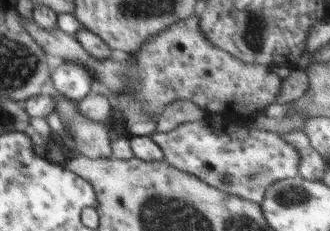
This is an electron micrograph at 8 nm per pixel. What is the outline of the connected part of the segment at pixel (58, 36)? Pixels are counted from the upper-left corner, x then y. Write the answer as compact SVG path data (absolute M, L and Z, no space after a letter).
M25 16L20 18L27 32L42 46L47 54L61 58L62 61L75 61L86 66L94 76L94 80L99 79L114 93L137 95L144 104L144 115L159 116L165 110L167 102L175 100L193 100L195 96L201 96L211 82L217 84L233 84L235 88L235 98L239 98L245 104L253 104L253 96L257 94L260 99L259 111L262 113L269 103L273 103L273 96L280 88L281 79L277 72L263 65L244 63L241 59L227 54L219 47L213 47L202 35L202 31L197 27L187 28L185 22L177 21L161 33L145 42L137 53L132 53L136 60L135 66L130 71L125 71L122 65L111 58L103 61L95 61L83 48L81 42L75 35L67 34L61 27L46 29L33 18L27 20Z

